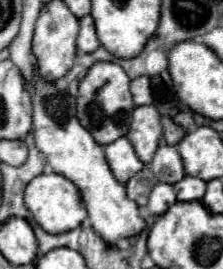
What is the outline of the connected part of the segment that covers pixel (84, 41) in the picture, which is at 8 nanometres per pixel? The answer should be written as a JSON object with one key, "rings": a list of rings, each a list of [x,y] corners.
{"rings":[[[85,16],[79,20],[79,36],[77,36],[77,48],[81,54],[89,54],[93,50],[99,48],[99,40],[95,34],[95,26],[93,26],[93,18]]]}

